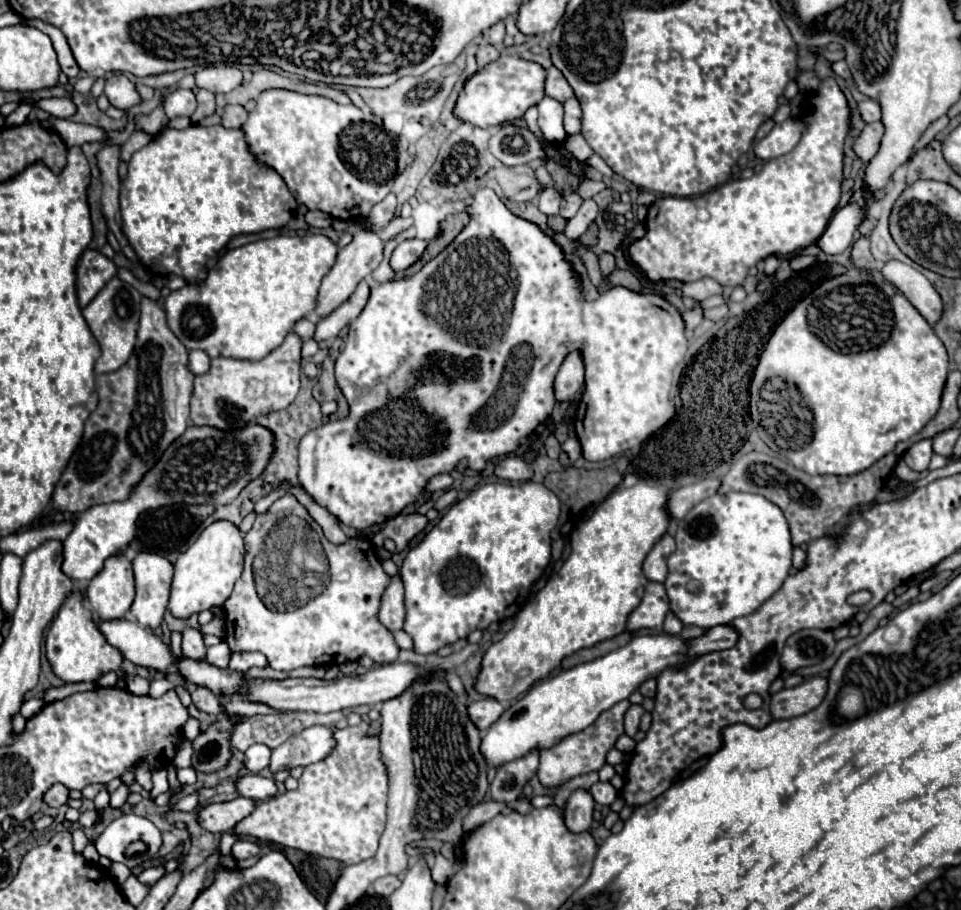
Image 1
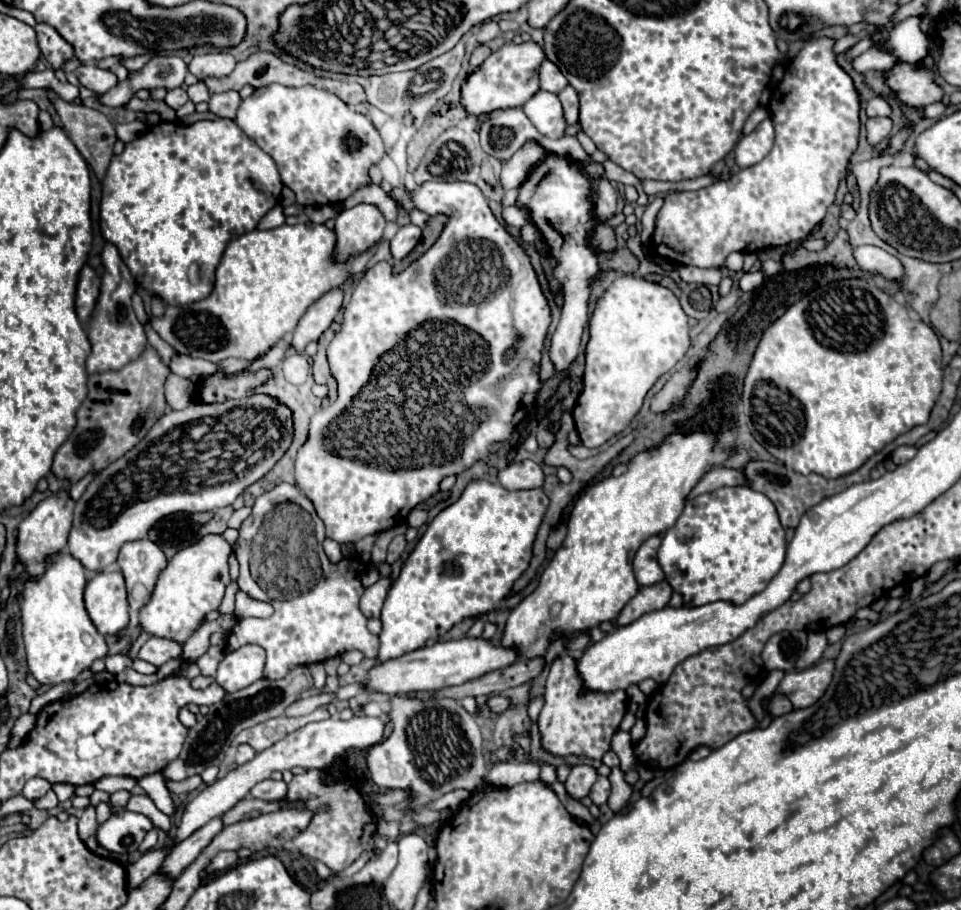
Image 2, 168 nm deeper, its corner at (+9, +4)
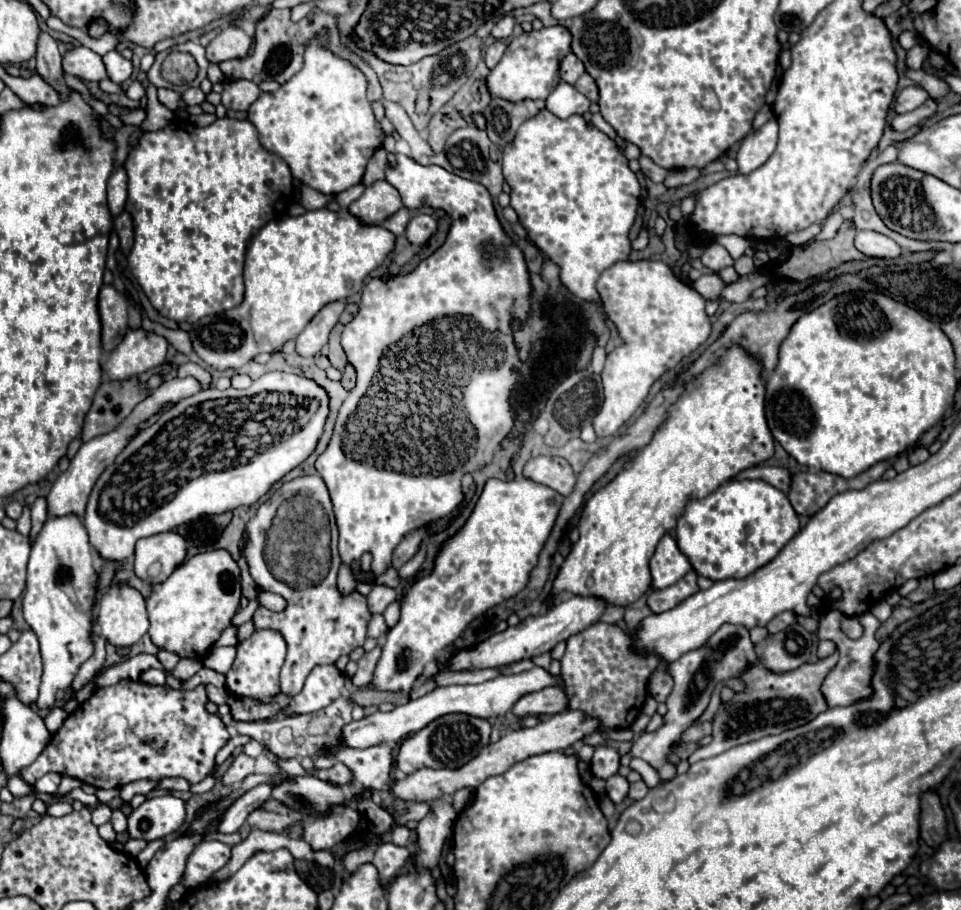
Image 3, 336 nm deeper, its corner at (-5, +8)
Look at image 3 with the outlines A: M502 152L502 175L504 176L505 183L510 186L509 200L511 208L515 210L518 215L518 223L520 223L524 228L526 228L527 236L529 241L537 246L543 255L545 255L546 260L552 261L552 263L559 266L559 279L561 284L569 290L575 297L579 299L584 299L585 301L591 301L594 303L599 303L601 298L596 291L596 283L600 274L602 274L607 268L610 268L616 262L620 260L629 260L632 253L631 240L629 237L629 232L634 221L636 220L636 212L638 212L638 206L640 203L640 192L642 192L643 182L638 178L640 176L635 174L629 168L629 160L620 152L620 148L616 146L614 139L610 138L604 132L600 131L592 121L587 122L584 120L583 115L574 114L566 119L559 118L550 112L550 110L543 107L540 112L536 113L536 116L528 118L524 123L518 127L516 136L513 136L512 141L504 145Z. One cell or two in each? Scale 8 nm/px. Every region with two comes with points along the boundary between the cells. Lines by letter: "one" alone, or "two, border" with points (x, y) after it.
A: one

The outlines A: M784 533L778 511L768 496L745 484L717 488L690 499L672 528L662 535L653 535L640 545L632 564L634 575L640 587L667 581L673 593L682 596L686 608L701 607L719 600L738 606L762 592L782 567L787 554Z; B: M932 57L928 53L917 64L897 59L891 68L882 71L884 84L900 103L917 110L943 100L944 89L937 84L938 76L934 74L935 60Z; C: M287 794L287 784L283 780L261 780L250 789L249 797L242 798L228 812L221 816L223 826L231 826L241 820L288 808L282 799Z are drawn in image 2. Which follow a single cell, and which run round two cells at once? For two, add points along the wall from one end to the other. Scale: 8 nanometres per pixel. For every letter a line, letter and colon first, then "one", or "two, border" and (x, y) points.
A: two, border (662, 535), (656, 556), (659, 568), (665, 579)
B: one
C: two, border (249, 797), (253, 796), (268, 801), (281, 800)

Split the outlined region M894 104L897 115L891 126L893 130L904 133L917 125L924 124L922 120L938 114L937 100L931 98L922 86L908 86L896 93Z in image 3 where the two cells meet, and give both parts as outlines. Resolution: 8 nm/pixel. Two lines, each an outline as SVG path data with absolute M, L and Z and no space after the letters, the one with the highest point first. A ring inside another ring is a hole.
M908 86L896 93L894 104L897 114L911 112L915 108L919 108L931 98L922 86Z
M928 98L928 100L919 108L915 108L911 112L906 112L904 114L897 114L893 119L891 126L893 127L893 130L904 133L909 129L912 130L912 128L917 125L924 124L922 120L930 118L932 114L938 114L937 100Z

